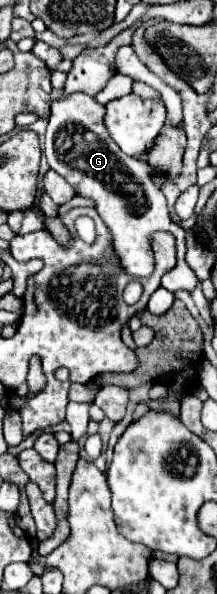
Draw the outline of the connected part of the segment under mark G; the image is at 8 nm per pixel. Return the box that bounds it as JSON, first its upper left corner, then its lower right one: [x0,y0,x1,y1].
[45,94,197,292]

